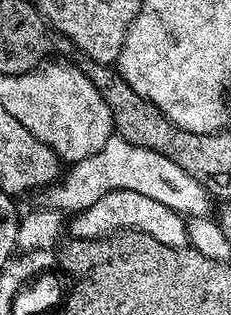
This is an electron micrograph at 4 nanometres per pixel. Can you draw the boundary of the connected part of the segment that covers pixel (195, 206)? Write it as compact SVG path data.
M117 133L111 135L100 153L94 153L79 163L69 164L67 171L70 172L67 175L65 172L37 196L39 208L59 213L77 213L96 205L96 201L108 193L132 189L132 193L144 193L144 197L153 197L183 217L210 215L212 211L212 196L204 189L204 185L200 185L200 181L188 177L188 173L184 173L180 165L168 161L168 157L160 157L160 153L152 153L152 149L132 145Z

